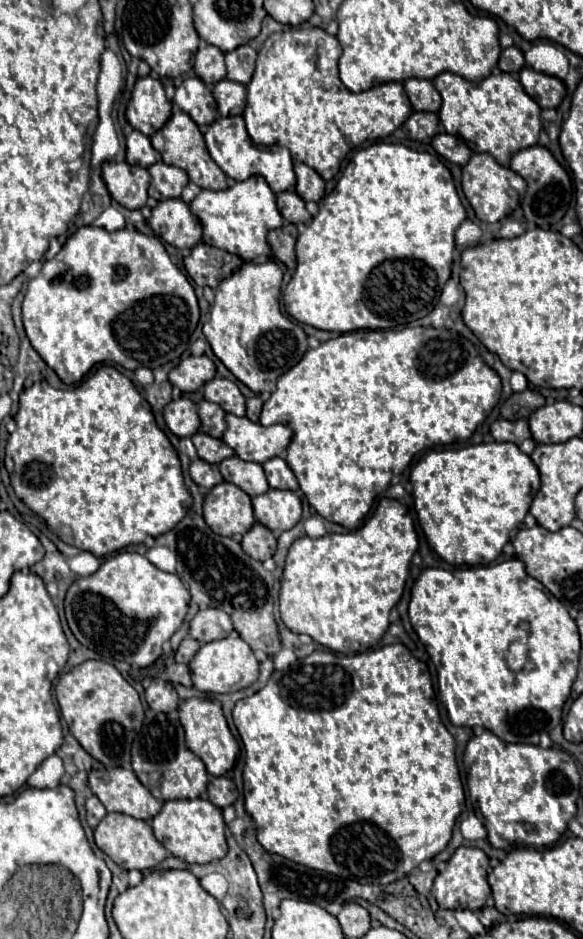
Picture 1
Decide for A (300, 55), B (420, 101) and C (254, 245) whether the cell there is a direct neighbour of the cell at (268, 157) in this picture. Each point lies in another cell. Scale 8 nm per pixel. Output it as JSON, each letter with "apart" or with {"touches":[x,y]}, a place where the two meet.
{"A":{"touches":[265,145]},"B":"apart","C":{"touches":[258,175]}}

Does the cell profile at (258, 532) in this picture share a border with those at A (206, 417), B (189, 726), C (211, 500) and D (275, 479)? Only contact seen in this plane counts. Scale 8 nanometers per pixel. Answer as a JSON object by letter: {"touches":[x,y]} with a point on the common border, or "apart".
{"A":"apart","B":"apart","C":{"touches":[248,530]},"D":"apart"}

